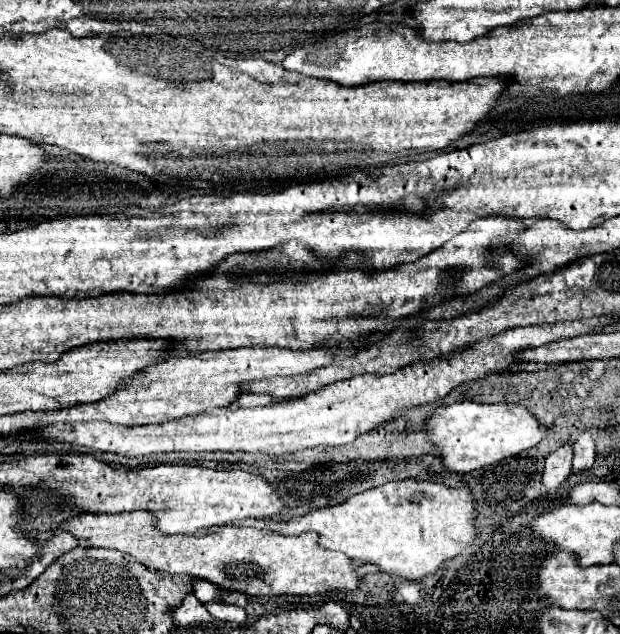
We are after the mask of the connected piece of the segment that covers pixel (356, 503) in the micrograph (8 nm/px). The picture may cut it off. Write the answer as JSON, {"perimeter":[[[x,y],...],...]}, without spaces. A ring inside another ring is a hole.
{"perimeter":[[[418,479],[390,481],[352,495],[342,505],[294,517],[280,533],[300,535],[304,531],[314,531],[320,535],[318,541],[324,549],[342,551],[354,561],[374,563],[384,573],[414,581],[436,573],[444,561],[460,555],[474,543],[474,523],[478,517],[474,505],[476,499],[470,489],[454,489]]]}

